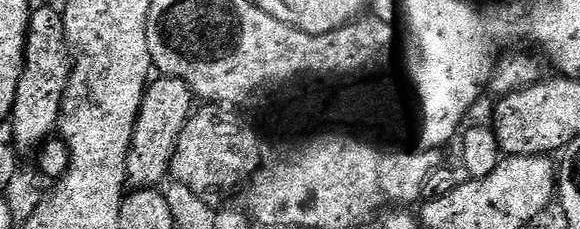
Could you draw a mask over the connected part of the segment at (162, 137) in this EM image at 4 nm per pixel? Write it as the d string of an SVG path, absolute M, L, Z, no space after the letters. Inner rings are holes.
M157 76L149 84L148 90L144 92L142 107L138 111L134 139L130 143L130 151L128 152L128 180L133 186L156 187L161 184L159 181L163 177L169 176L176 149L180 146L182 131L188 126L189 120L193 116L192 101L194 102L194 94L191 87L177 77Z

